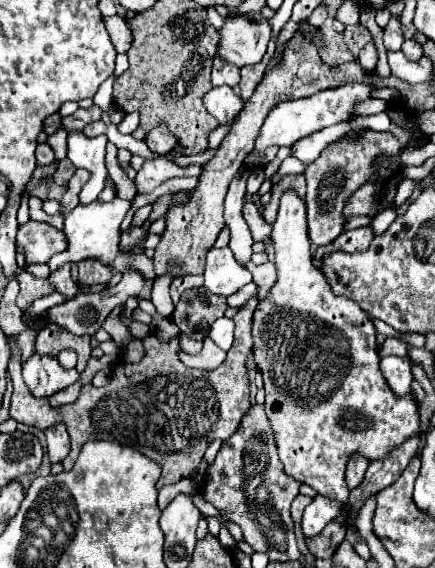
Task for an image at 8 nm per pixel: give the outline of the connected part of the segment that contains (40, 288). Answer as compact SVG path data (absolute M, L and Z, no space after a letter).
M27 270L19 272L17 280L19 280L19 286L21 286L21 292L19 292L16 300L19 308L27 308L29 304L33 303L33 300L43 298L43 296L53 292L53 286L49 284L49 280L39 280L39 278L31 276Z

